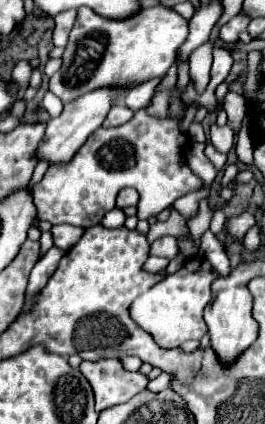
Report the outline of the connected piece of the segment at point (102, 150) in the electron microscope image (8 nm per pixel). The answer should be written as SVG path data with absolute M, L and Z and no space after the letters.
M171 95L167 117L153 117L143 107L131 121L119 127L99 127L69 163L51 165L45 177L33 187L39 219L51 221L53 225L73 223L83 229L99 225L103 215L115 207L115 197L123 187L139 191L139 219L149 219L171 207L175 199L199 191L203 181L183 163L183 155L189 147L189 135L179 127L183 117L183 101Z

